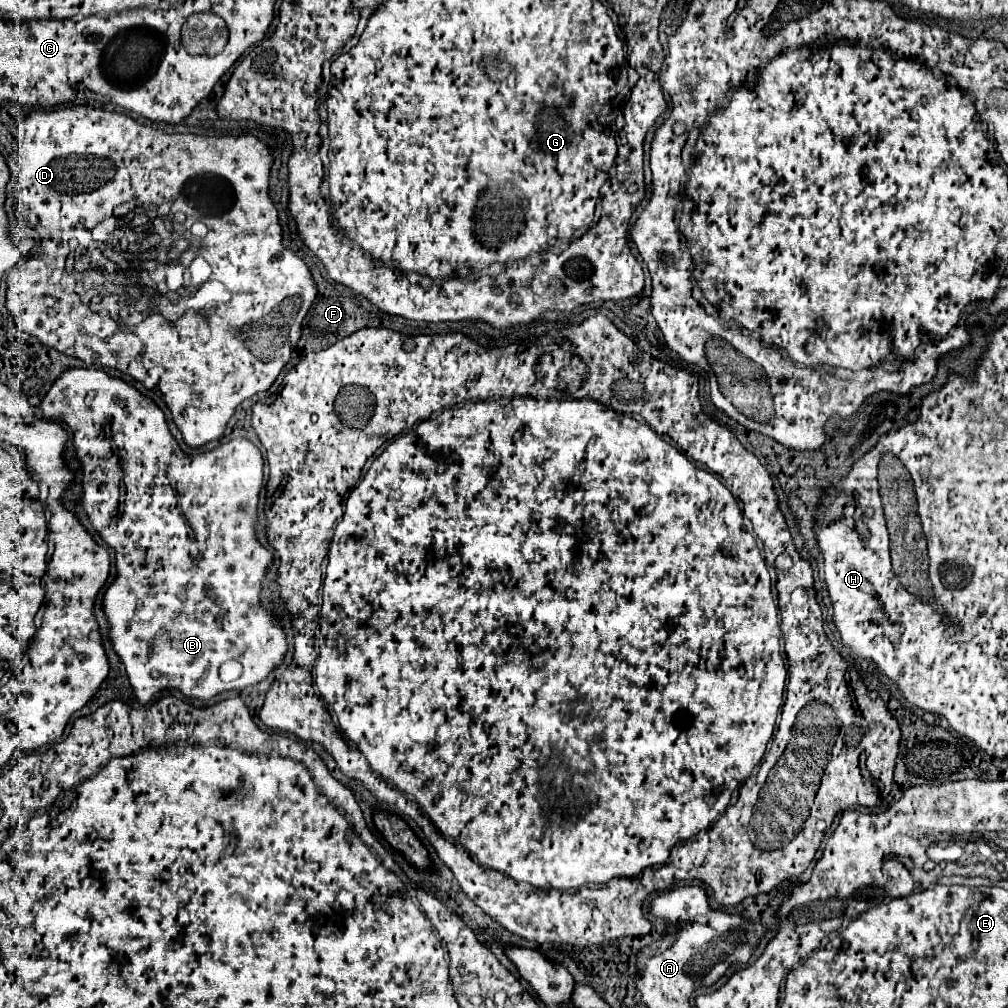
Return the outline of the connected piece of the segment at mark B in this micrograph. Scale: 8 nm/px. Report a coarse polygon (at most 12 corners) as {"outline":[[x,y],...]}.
{"outline":[[69,369],[83,509],[141,705],[255,685],[263,457],[187,455],[133,385]]}

